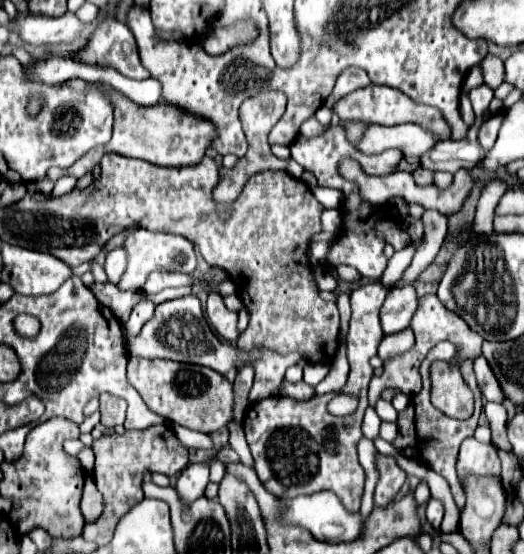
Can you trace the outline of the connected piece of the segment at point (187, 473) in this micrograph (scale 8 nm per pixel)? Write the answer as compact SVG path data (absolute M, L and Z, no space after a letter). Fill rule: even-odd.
M196 463L196 465L186 467L180 473L174 489L178 493L178 499L184 505L190 505L204 495L206 485L208 485L208 465L206 463Z

